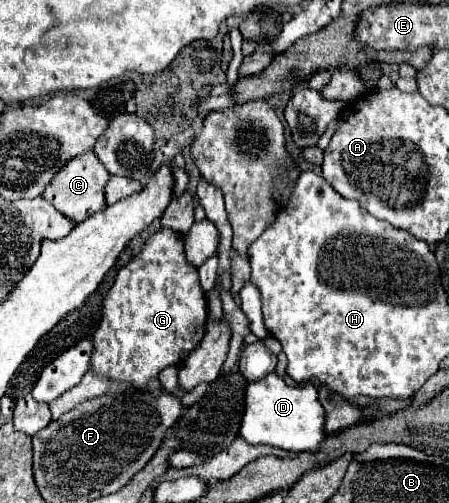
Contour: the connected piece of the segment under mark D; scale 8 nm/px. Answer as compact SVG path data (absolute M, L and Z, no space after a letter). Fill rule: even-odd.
M275 372L257 382L249 382L245 394L245 414L241 436L247 444L269 444L287 452L317 452L325 440L325 416L317 388L309 382L305 388L287 386Z

